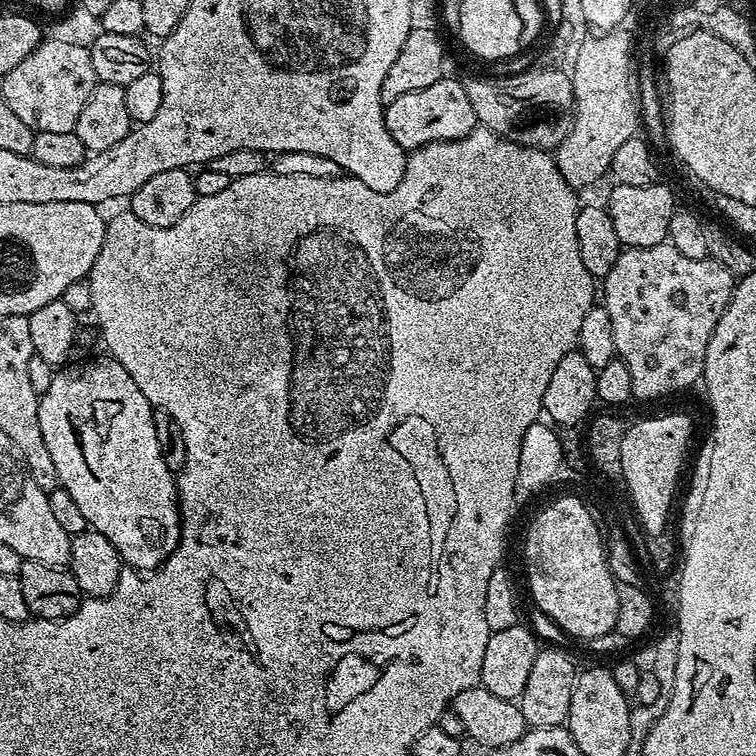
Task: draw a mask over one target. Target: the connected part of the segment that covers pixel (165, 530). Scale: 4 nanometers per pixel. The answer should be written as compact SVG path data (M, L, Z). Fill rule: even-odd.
M103 359L88 360L85 364L69 363L53 375L50 390L38 398L38 426L42 430L42 442L46 442L46 450L50 452L59 487L70 494L82 512L85 525L102 534L129 569L147 574L168 561L168 555L180 540L176 480L158 446L152 403L117 360Z

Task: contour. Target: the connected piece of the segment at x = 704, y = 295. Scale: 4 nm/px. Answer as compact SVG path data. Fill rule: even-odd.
M667 242L621 251L614 270L602 278L602 307L610 316L614 350L630 372L637 401L660 400L701 383L706 346L733 287L734 278L726 266L711 258L686 258Z

